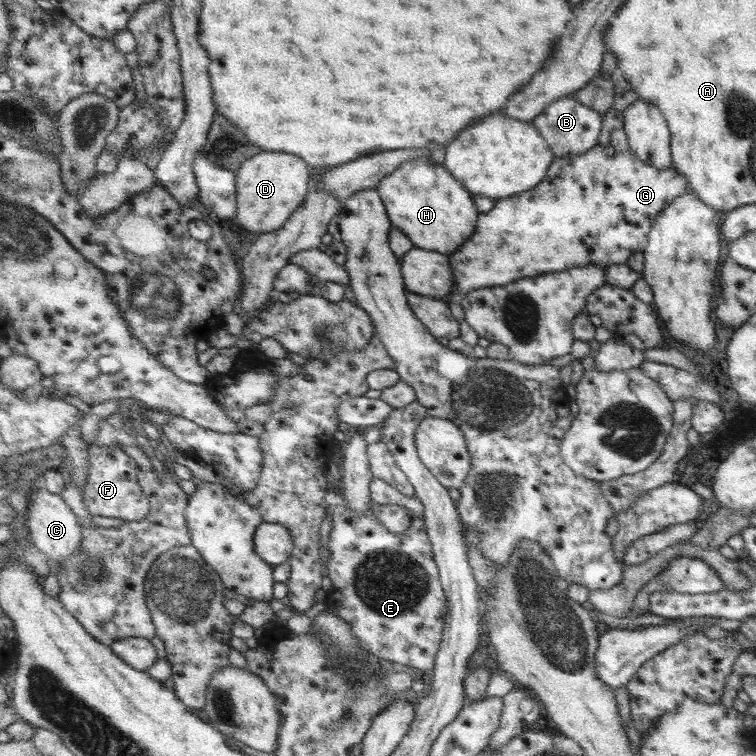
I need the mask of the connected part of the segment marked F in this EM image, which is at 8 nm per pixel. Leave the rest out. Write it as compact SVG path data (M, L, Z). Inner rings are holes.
M93 444L89 447L91 468L84 490L84 502L92 516L123 519L125 522L143 521L149 517L152 508L150 498L139 485L142 467L122 446L103 447Z

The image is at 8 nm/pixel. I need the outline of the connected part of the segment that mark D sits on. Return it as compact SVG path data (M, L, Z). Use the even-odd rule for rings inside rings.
M261 152L245 160L238 178L238 216L243 228L254 234L276 231L287 224L310 193L311 169L298 155Z

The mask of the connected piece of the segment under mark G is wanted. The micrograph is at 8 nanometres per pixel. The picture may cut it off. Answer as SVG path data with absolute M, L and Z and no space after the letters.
M609 144L606 147L597 145L595 146L594 149L589 150L589 152L587 152L586 154L555 159L553 166L551 166L550 172L547 173L547 176L543 178L543 182L539 183L537 187L535 187L534 189L528 190L525 193L516 194L513 197L498 199L493 209L491 209L489 212L486 212L486 213L480 213L479 220L478 220L478 228L475 229L475 233L473 233L473 236L470 238L470 240L465 241L465 243L463 243L462 248L455 251L455 254L451 253L449 255L450 260L451 260L451 266L455 268L454 270L455 282L458 283L457 285L455 285L455 292L453 295L453 299L455 298L455 295L459 296L461 299L466 298L470 294L471 290L479 290L479 288L493 288L493 286L503 286L503 285L509 284L510 282L521 280L522 278L533 278L535 276L543 275L545 273L561 273L563 270L581 268L587 265L601 265L607 268L609 265L612 265L612 264L627 263L627 261L630 260L631 256L634 256L635 251L645 252L645 248L647 248L647 243L649 243L651 227L653 227L653 224L655 224L655 219L659 217L659 213L663 212L663 209L667 208L667 205L671 204L671 201L675 200L675 197L683 196L683 193L687 193L687 189L689 188L690 188L689 180L687 180L687 178L685 178L685 176L683 176L683 174L679 172L679 170L659 170L655 168L655 166L650 166L649 164L642 162L642 160L639 159L638 156L635 155L632 151L630 152L619 151L612 144Z

